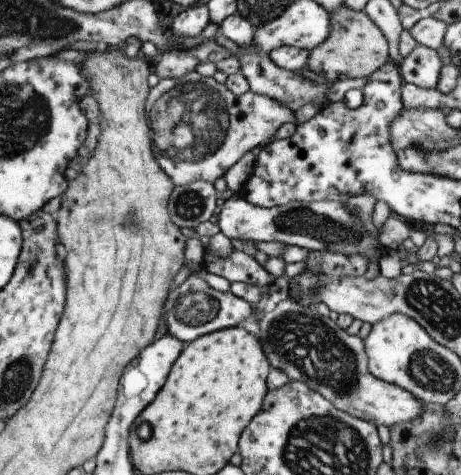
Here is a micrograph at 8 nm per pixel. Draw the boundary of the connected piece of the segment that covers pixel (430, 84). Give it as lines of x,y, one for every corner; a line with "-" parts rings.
416,46
398,65
400,79
420,88
435,89
440,69
440,58
435,50

